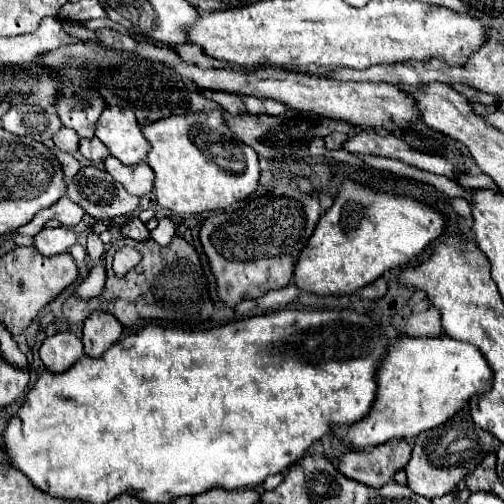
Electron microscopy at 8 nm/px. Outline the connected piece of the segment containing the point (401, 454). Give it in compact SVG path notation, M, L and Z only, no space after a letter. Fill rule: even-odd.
M392 439L368 451L348 451L340 459L340 473L364 485L380 487L394 479L396 471L404 469L412 457L412 447L406 439Z

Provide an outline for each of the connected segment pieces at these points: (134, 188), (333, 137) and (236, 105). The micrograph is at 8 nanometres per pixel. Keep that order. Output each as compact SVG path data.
M106 157L104 159L104 169L118 181L124 185L124 189L130 195L136 197L146 197L152 193L154 189L154 173L150 169L150 165L146 161L142 161L140 165L124 165L120 161L116 161L116 157Z
M330 133L330 135L324 137L324 143L326 143L328 149L340 149L346 139L348 139L346 133Z
M200 89L200 93L212 101L216 101L218 105L222 105L228 113L232 115L240 115L244 113L244 103L240 101L240 97L236 93L228 93L228 91L210 91L210 89Z

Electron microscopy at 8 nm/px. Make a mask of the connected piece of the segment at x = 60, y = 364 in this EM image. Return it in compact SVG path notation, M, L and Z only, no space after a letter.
M56 333L46 337L40 347L40 359L52 373L68 371L82 353L82 341L74 333Z

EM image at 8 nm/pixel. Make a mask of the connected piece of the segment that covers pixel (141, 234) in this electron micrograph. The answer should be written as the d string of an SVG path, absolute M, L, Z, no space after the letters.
M132 217L132 219L122 227L122 235L124 235L124 237L130 237L130 239L136 239L136 241L140 241L140 239L144 241L144 239L150 237L146 225L144 225L138 217Z

